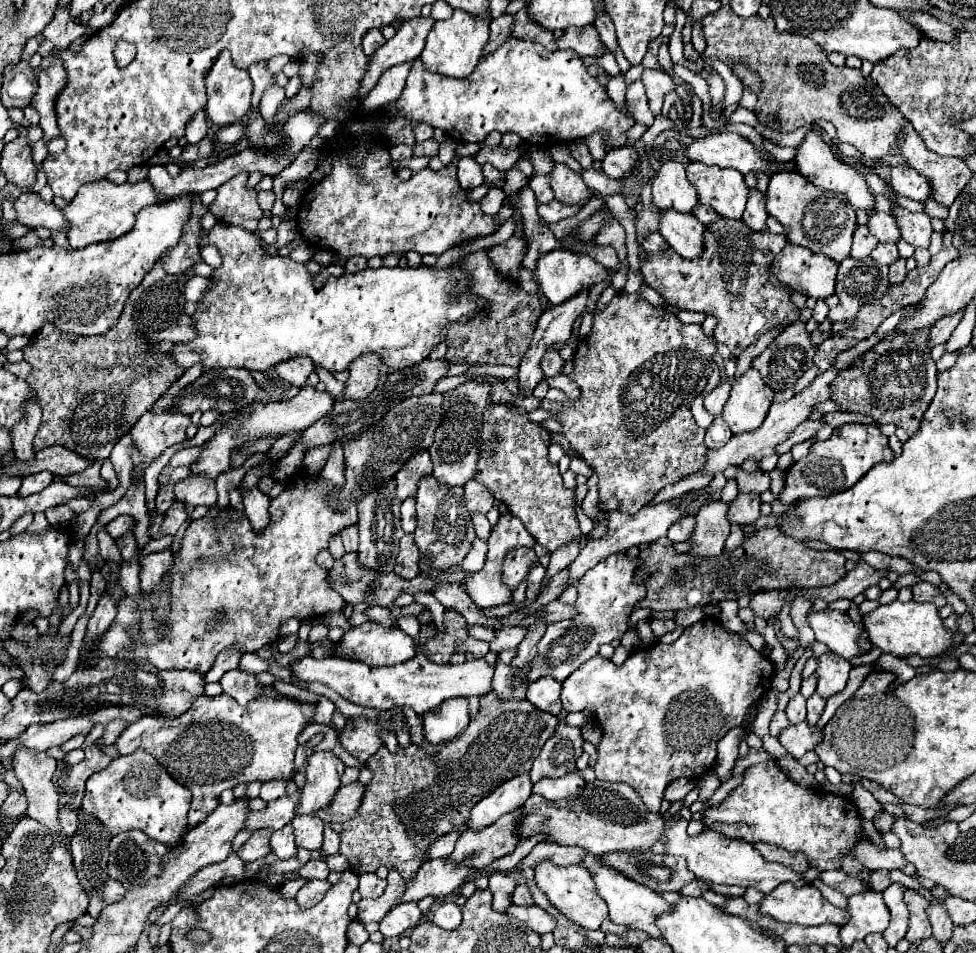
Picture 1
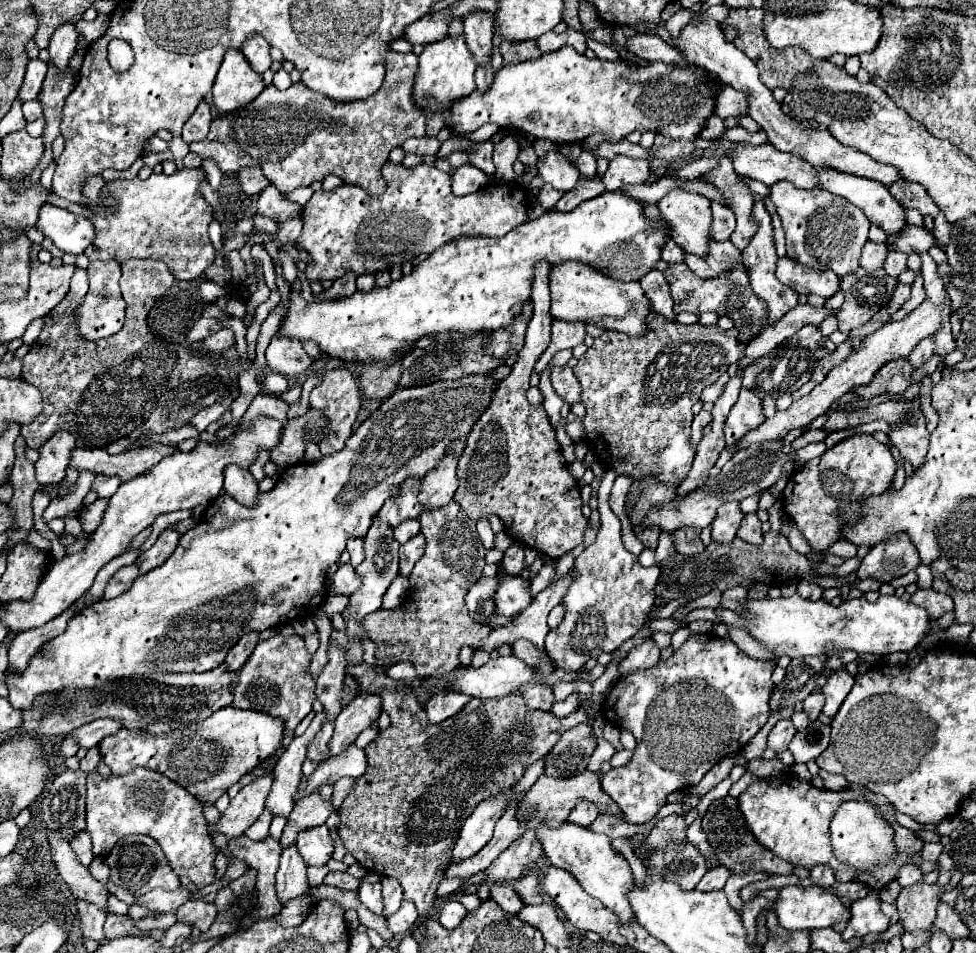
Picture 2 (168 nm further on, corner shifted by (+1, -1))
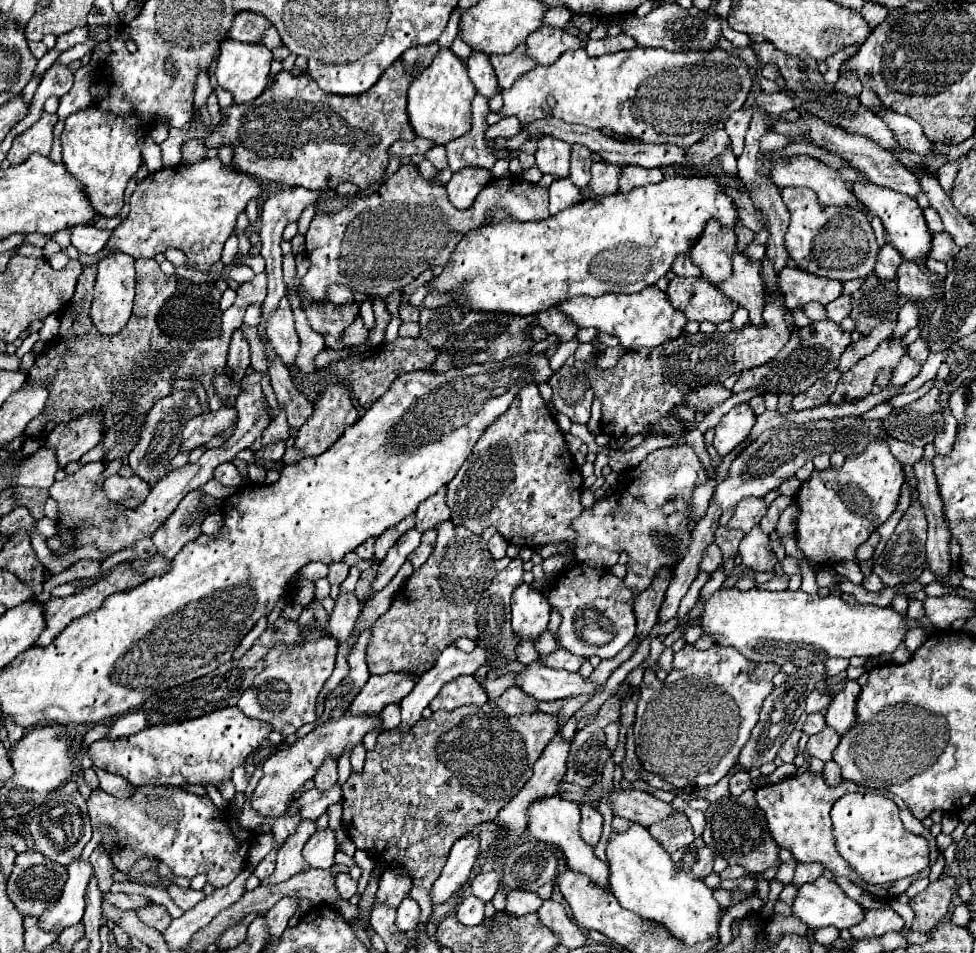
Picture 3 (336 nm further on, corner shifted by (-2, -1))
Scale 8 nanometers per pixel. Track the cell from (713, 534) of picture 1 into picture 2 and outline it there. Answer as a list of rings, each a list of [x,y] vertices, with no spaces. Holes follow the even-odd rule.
[[[725,502],[719,508],[719,516],[711,524],[711,528],[713,528],[713,540],[723,542],[723,544],[733,542],[735,532],[739,530],[743,516],[745,514],[741,512],[739,502]]]

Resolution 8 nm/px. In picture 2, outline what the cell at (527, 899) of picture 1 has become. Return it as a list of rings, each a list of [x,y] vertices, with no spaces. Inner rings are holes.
[[[531,868],[515,882],[515,892],[521,896],[525,904],[541,904],[543,892],[539,886],[539,870]]]

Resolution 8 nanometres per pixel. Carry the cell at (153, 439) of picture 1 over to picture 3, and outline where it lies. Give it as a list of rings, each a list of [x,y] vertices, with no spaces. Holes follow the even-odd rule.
[[[236,330],[230,342],[230,352],[228,352],[228,370],[236,382],[240,382],[250,368],[250,348],[248,342],[244,340],[242,332]]]

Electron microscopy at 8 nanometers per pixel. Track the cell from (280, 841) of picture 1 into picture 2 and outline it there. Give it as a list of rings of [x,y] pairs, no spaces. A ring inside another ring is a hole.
[[[289,846],[281,854],[281,864],[277,870],[277,898],[281,904],[301,898],[309,892],[307,864],[295,846]]]

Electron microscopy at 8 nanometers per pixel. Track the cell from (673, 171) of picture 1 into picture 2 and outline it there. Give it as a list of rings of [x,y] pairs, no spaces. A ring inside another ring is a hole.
[[[675,188],[657,206],[671,224],[673,240],[685,252],[705,258],[711,240],[711,202],[699,194]]]

